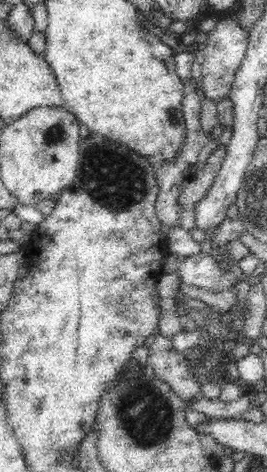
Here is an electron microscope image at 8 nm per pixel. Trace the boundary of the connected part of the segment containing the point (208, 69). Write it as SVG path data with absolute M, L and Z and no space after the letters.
M228 18L218 21L214 28L207 28L207 40L202 49L198 51L191 68L191 77L204 92L204 98L218 103L224 98L229 98L232 91L233 75L240 67L246 55L249 44L248 30L244 30L236 19Z

